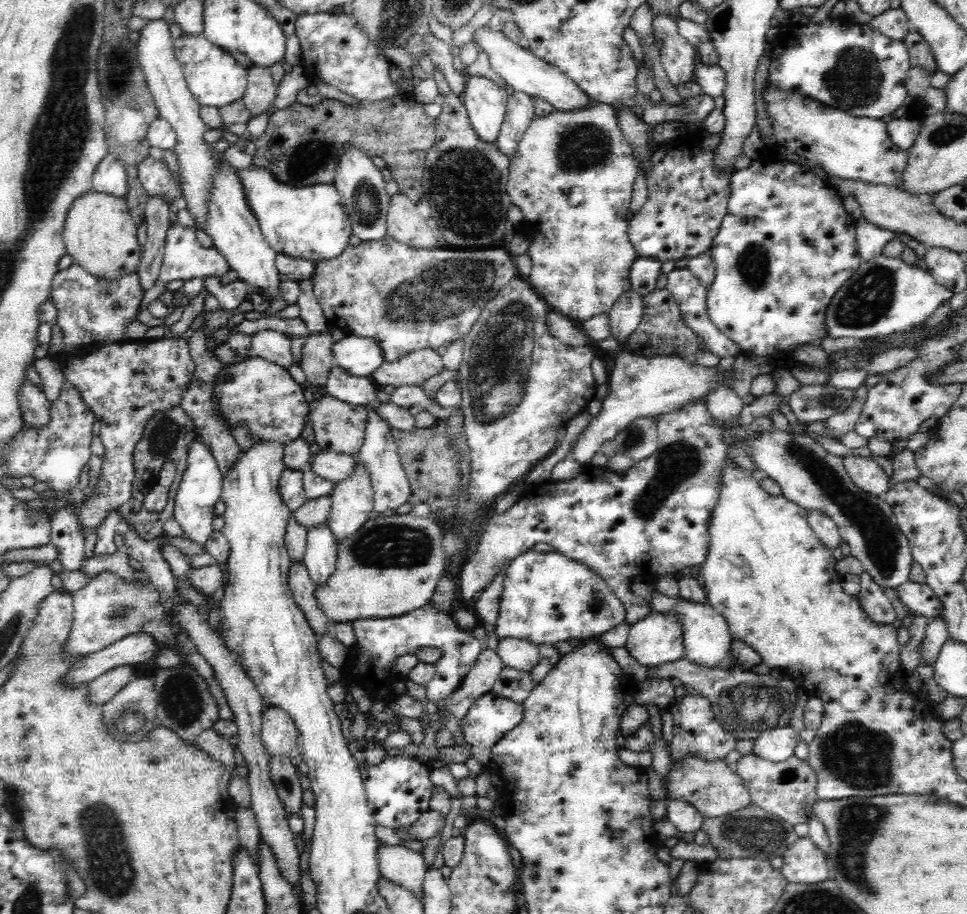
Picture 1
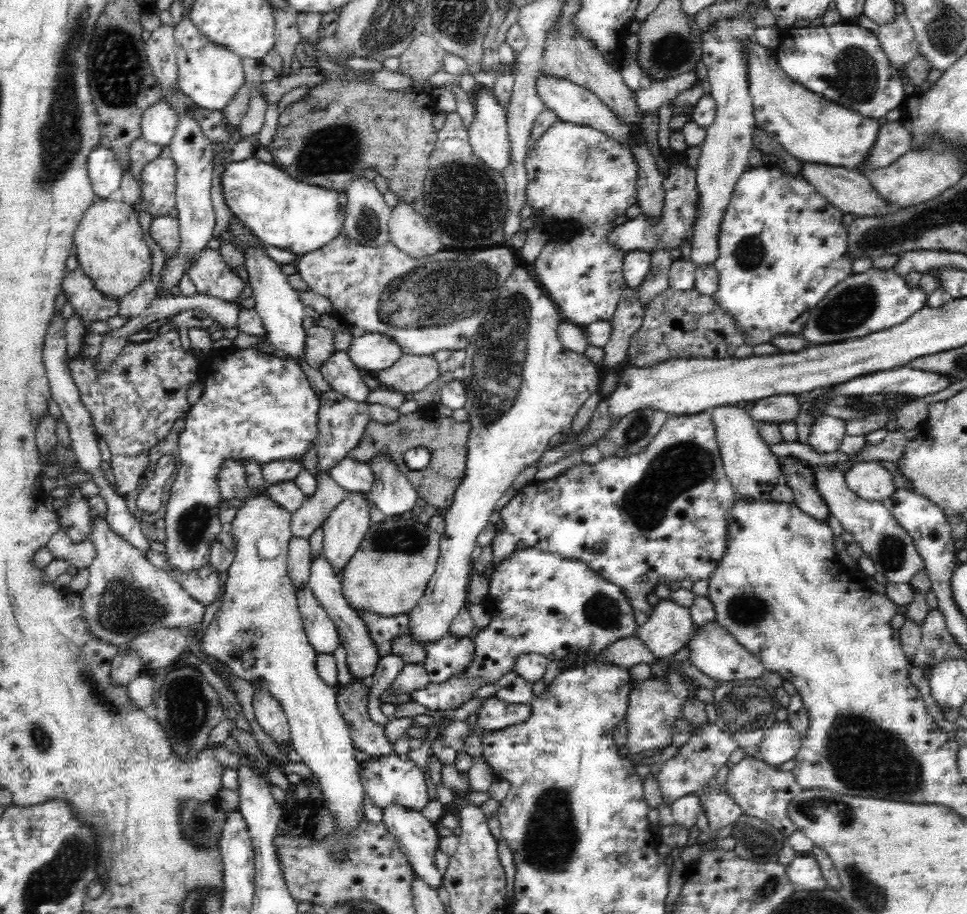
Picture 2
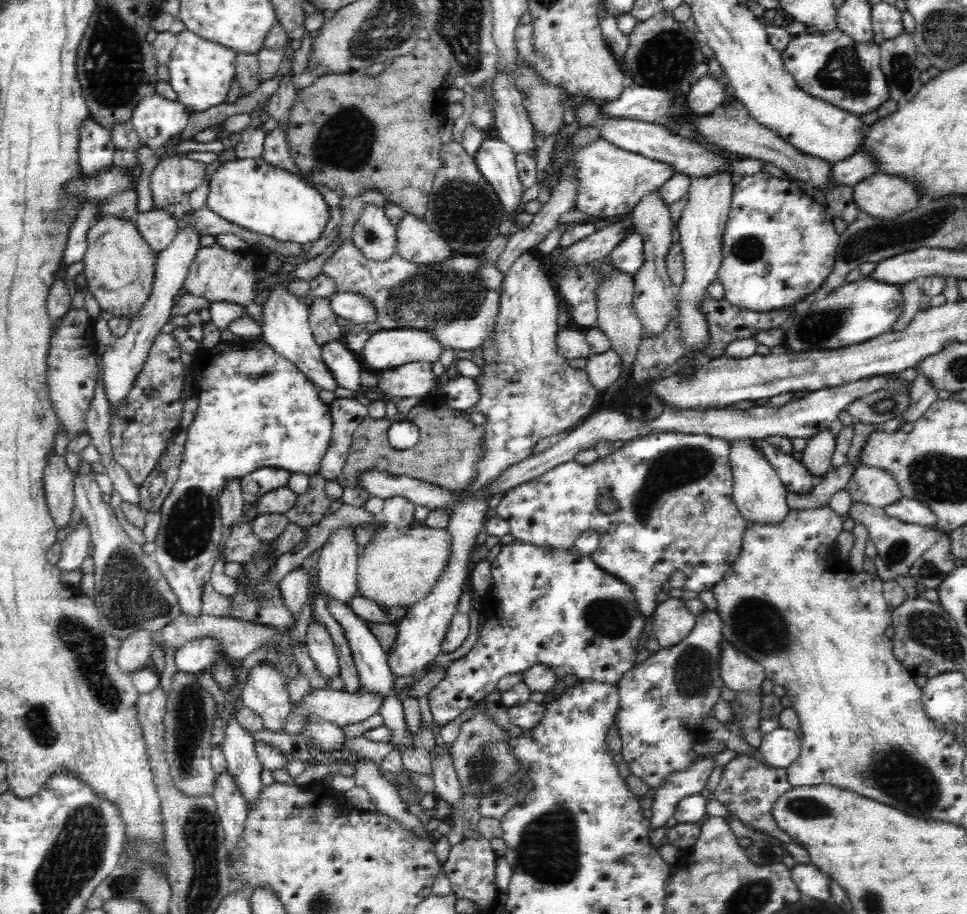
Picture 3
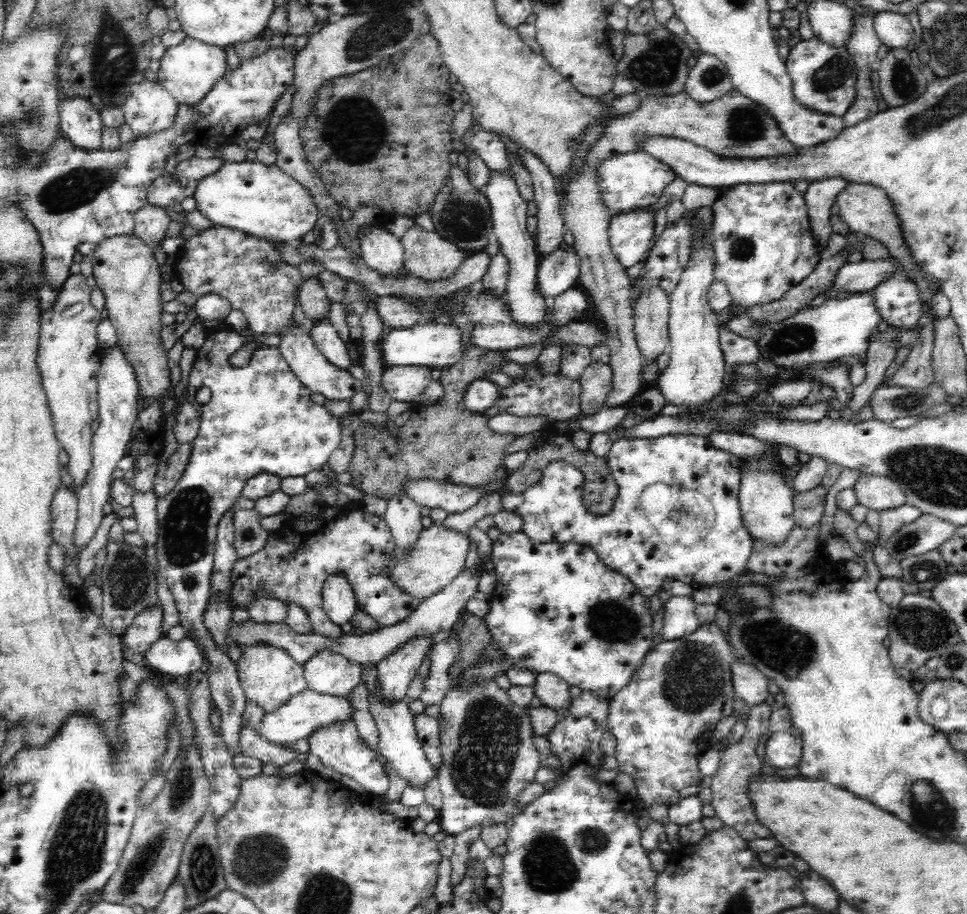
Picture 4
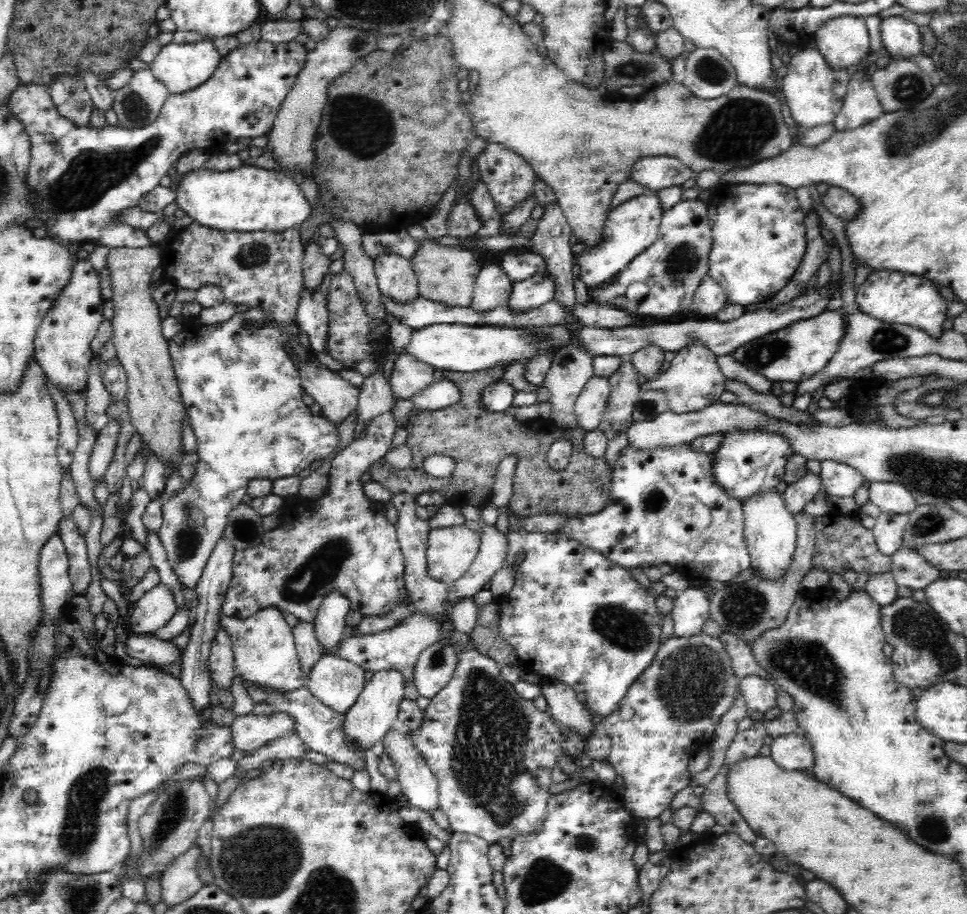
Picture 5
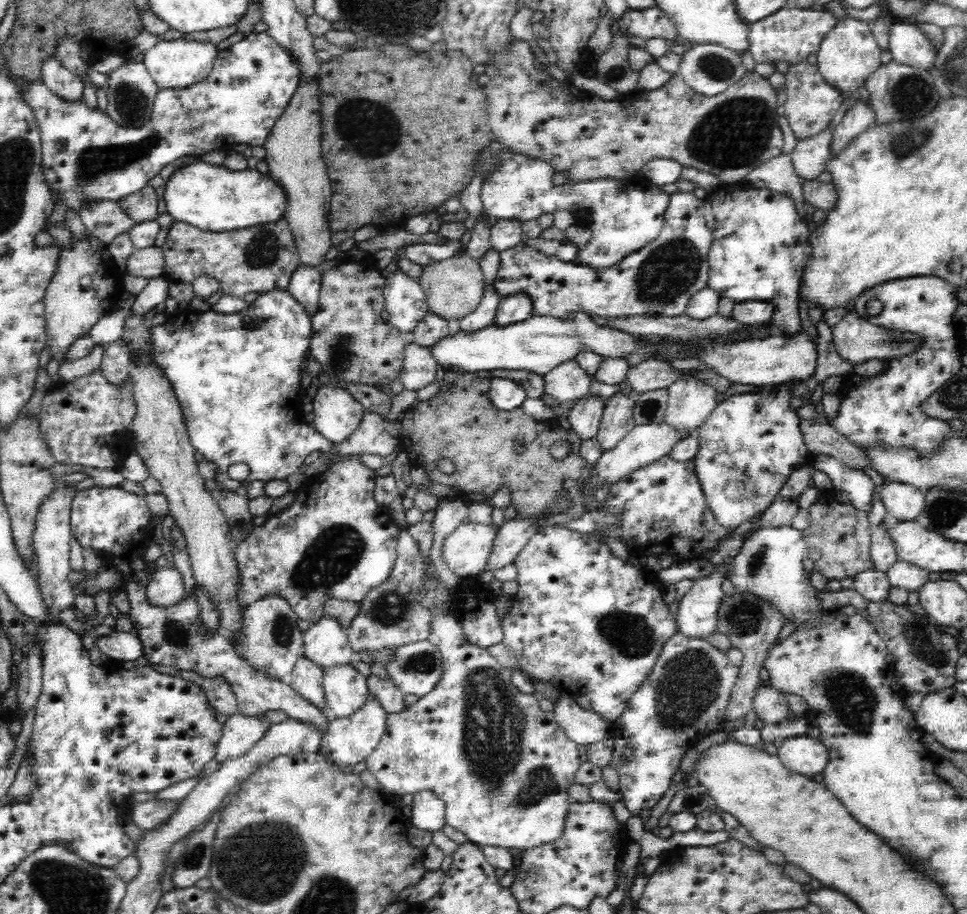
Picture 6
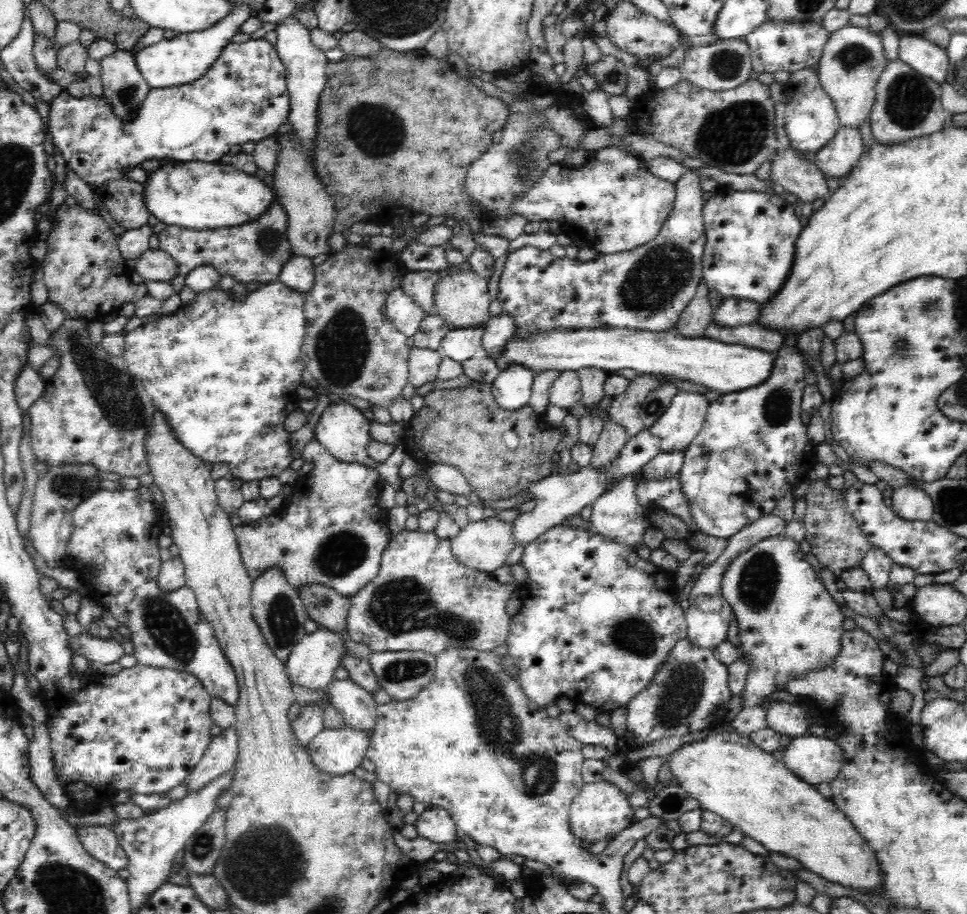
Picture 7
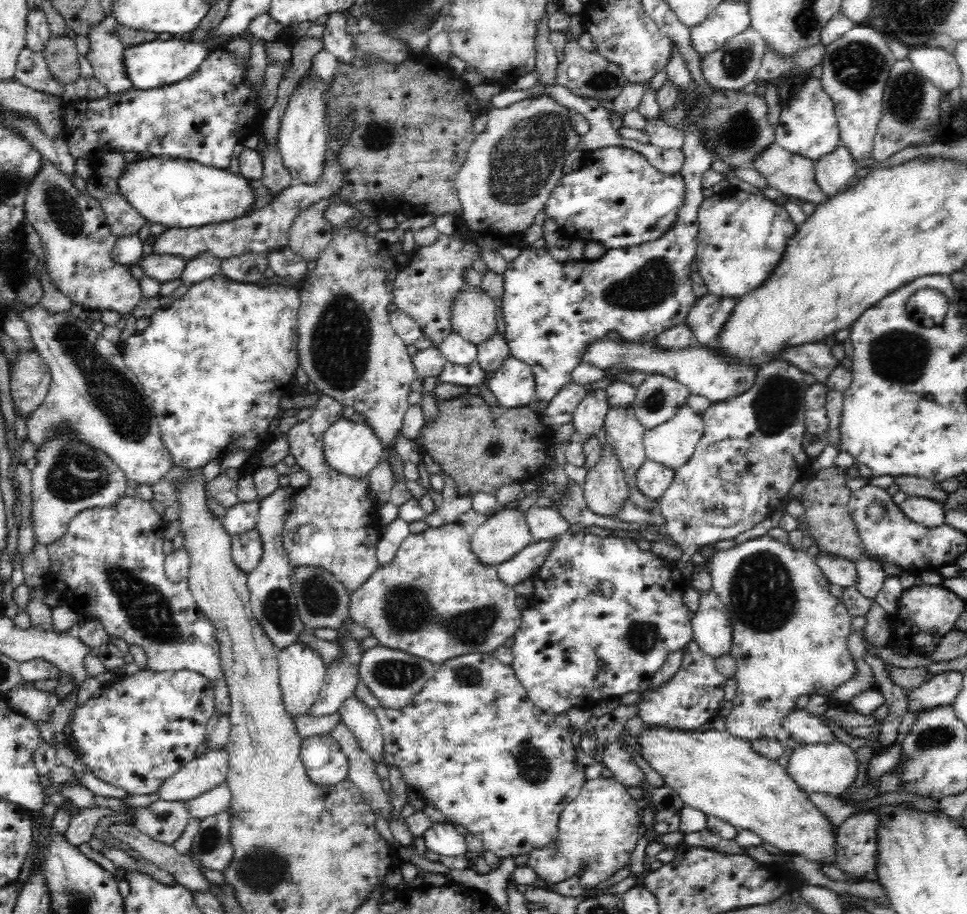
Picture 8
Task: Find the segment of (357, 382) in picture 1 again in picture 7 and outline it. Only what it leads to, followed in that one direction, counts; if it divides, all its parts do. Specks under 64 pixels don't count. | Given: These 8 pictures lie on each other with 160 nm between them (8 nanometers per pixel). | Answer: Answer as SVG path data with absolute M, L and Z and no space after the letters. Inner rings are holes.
M292 254L279 274L280 282L304 295L314 284L314 268L310 258Z

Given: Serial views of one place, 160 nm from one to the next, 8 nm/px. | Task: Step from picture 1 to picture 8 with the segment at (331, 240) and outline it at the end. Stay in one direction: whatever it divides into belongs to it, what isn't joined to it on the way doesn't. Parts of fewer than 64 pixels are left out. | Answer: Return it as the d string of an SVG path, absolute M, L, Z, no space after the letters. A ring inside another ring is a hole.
M151 156L126 162L116 180L130 206L148 222L156 222L168 229L192 229L232 221L244 217L246 210L254 204L254 191L242 175L193 160Z

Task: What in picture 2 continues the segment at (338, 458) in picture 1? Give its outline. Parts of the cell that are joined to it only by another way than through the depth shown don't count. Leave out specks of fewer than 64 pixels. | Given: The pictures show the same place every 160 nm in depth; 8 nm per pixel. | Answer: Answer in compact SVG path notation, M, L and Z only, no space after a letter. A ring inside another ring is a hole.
M346 458L330 470L330 478L348 492L370 493L375 483L375 476L369 464Z

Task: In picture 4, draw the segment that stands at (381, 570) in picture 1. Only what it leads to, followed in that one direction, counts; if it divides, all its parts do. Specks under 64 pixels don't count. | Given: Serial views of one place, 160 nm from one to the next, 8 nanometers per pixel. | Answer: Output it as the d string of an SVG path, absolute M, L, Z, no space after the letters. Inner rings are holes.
M427 522L425 530L410 551L395 550L395 558L391 560L391 566L387 567L387 574L404 593L420 600L428 598L442 590L443 586L452 582L458 573L466 569L470 543L468 536L462 532Z

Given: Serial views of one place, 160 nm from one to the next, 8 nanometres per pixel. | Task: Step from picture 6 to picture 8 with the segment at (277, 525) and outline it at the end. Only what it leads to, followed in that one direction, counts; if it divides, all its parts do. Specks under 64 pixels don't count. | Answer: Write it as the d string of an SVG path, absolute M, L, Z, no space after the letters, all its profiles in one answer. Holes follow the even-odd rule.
M321 395L313 406L314 413L308 420L297 422L285 436L288 442L288 453L296 459L297 466L310 474L310 484L298 492L294 498L294 508L287 514L283 527L283 547L288 553L291 566L321 566L329 570L350 593L358 590L367 578L379 567L377 561L377 542L383 526L378 520L377 510L374 509L372 497L369 494L368 477L359 476L358 479L343 475L333 470L327 464L323 454L323 436L332 423L344 418L343 407L336 400ZM250 530L246 534L238 534L230 540L230 557L237 567L248 574L258 566L262 554L262 541L258 532Z

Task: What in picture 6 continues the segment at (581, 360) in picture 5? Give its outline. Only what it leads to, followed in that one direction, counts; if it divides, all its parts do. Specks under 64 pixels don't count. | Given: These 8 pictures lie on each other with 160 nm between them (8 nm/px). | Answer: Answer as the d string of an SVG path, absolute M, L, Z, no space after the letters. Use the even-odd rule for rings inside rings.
M576 359L554 367L543 379L545 394L564 407L569 407L572 400L587 395L591 383L590 377L576 364Z

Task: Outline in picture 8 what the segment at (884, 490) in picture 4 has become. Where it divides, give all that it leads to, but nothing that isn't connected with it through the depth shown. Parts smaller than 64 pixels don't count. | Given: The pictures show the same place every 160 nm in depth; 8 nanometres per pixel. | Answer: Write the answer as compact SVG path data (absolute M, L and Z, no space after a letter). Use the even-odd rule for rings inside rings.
M910 497L899 507L905 516L915 524L924 527L946 526L946 513L943 503L934 501L928 497Z

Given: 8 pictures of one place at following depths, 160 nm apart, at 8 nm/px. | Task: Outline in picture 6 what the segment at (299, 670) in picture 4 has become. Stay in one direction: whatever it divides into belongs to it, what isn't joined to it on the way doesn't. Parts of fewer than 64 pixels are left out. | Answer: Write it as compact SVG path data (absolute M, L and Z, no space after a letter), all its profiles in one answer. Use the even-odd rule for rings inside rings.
M266 594L244 609L237 653L253 670L266 671L272 679L287 681L298 657L302 655L303 632L298 628L299 619L288 601L277 594Z

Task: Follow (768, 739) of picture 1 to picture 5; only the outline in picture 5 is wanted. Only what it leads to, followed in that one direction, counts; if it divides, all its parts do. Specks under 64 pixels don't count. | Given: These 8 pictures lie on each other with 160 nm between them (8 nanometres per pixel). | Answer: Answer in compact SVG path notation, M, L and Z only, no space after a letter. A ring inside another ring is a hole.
M796 733L778 735L771 744L771 757L787 771L802 771L815 765L811 744Z

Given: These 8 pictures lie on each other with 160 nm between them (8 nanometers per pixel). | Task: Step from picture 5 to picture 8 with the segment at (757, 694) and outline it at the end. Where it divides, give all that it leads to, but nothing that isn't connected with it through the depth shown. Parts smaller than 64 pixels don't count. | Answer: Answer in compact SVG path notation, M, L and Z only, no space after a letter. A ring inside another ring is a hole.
M805 709L790 711L790 714L783 718L782 724L788 735L802 745L838 741L834 730L830 729L824 720Z

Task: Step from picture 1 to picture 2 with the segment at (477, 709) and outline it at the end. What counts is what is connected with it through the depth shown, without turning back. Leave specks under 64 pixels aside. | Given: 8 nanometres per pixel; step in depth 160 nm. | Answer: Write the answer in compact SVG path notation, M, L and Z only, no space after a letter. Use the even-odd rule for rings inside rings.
M494 697L477 710L477 724L485 733L490 733L524 722L531 715L531 709L530 703L510 704Z

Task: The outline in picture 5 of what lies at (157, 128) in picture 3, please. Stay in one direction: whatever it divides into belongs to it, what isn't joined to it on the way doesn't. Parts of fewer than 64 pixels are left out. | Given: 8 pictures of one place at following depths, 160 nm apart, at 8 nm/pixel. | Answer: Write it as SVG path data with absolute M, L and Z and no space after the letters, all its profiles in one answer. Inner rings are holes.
M149 68L135 70L122 88L111 91L118 125L131 129L154 122L168 94Z

